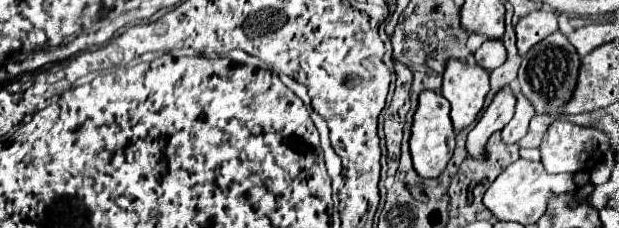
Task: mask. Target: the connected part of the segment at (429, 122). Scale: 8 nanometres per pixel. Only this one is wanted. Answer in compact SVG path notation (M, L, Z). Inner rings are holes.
M424 90L420 94L420 104L414 114L412 136L410 136L410 154L414 162L414 170L422 178L436 178L444 172L454 152L454 130L450 122L450 104L442 98L442 94Z

